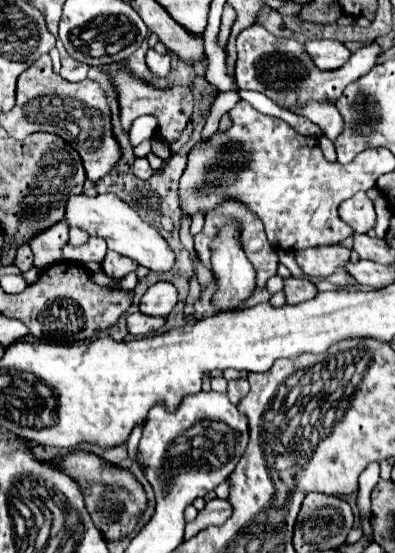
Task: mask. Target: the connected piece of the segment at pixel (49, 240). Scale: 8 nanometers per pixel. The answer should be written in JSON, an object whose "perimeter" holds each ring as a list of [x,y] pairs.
{"perimeter":[[[64,220],[56,222],[56,226],[50,226],[44,230],[44,234],[32,236],[30,248],[34,252],[34,266],[44,270],[54,262],[62,260],[62,248],[68,242],[68,224]]]}

